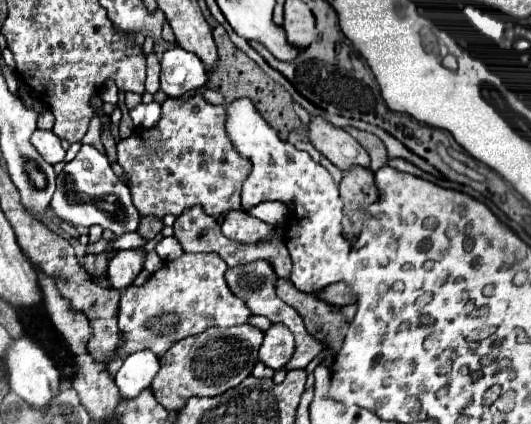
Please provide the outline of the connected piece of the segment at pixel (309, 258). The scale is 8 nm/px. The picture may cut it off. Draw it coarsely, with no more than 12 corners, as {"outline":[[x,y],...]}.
{"outline":[[248,98],[224,106],[236,152],[252,162],[242,208],[290,206],[292,284],[342,280],[338,184],[282,142]]}

